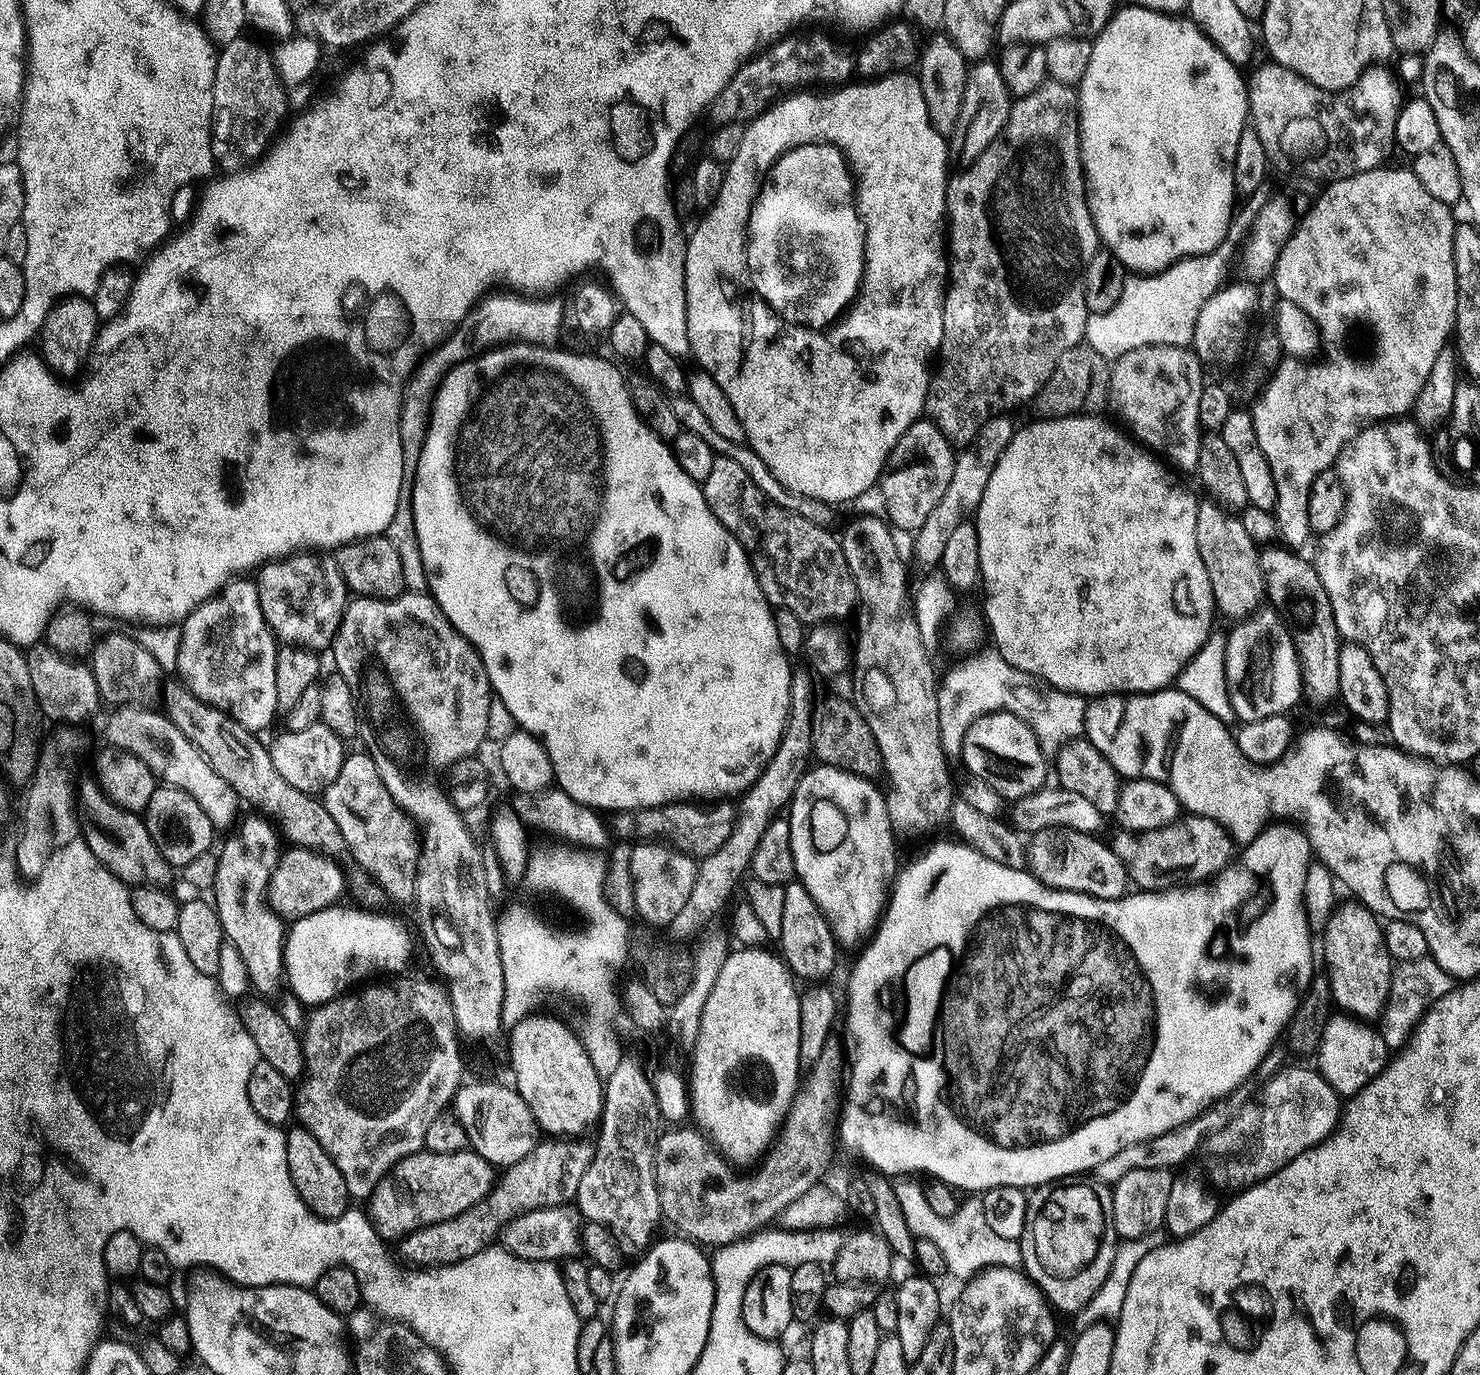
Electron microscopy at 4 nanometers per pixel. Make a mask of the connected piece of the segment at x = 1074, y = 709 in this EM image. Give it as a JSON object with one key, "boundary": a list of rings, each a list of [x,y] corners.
{"boundary":[[[995,650],[979,656],[970,664],[954,668],[945,676],[943,674],[936,689],[940,745],[946,753],[959,753],[964,747],[966,730],[970,730],[978,718],[988,716],[991,712],[1009,712],[1022,718],[1022,722],[1034,730],[1034,738],[1038,738],[1042,754],[1049,758],[1055,757],[1065,741],[1084,736],[1084,719],[1088,709],[1085,697],[1051,686],[1041,686],[1033,677],[1010,666],[1010,662],[1002,659]]]}

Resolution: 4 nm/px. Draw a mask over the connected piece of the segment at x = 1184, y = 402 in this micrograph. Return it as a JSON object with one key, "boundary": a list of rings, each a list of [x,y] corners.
{"boundary":[[[1155,344],[1122,354],[1114,361],[1111,368],[1112,373],[1108,376],[1108,404],[1129,424],[1127,427],[1131,435],[1147,445],[1153,453],[1163,457],[1169,465],[1177,464],[1182,471],[1195,473],[1200,461],[1202,443],[1198,402],[1202,399],[1202,390],[1206,383],[1204,377],[1206,368],[1200,357],[1188,346]]]}

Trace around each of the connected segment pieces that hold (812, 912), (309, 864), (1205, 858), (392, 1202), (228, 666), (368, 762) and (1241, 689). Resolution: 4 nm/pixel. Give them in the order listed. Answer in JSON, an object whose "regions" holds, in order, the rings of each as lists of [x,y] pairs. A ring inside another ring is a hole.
{"regions":[[[[799,882],[785,884],[786,907],[782,917],[782,934],[778,941],[779,955],[788,966],[793,977],[804,982],[824,982],[836,968],[836,951],[838,945],[822,910],[818,910],[818,902],[810,898],[810,890]]],[[[289,847],[287,851],[281,855],[280,861],[276,863],[276,869],[272,872],[272,876],[268,879],[268,907],[285,922],[293,920],[301,920],[322,910],[323,908],[331,908],[337,903],[336,900],[340,895],[346,892],[346,874],[340,870],[339,864],[335,859],[321,856],[319,853],[311,852],[308,848]]],[[[1188,814],[1158,830],[1138,833],[1120,830],[1117,833],[1116,841],[1111,841],[1110,847],[1124,863],[1129,881],[1136,884],[1137,889],[1146,892],[1161,891],[1165,887],[1164,876],[1169,876],[1172,882],[1183,881],[1180,879],[1187,872],[1193,872],[1196,878],[1215,877],[1233,859],[1232,837],[1218,822],[1205,816]]],[[[421,1150],[402,1158],[383,1176],[366,1204],[380,1239],[399,1242],[431,1224],[441,1223],[479,1205],[494,1185],[493,1165],[476,1152],[434,1153]]],[[[236,578],[225,584],[215,596],[199,604],[182,621],[175,675],[179,683],[188,687],[190,694],[206,702],[209,708],[222,710],[246,730],[260,734],[263,733],[263,728],[270,727],[272,719],[277,719],[278,716],[276,711],[278,697],[274,691],[277,651],[278,641],[262,614],[255,583],[248,578]]],[[[349,751],[342,762],[342,770],[338,770],[338,778],[324,789],[322,799],[330,818],[334,818],[338,826],[338,834],[342,834],[347,855],[356,859],[355,867],[380,884],[389,901],[401,900],[411,905],[422,840],[413,817],[396,805],[397,797],[383,784],[373,757],[368,752]]],[[[1262,610],[1239,621],[1233,627],[1236,629],[1227,633],[1226,686],[1237,721],[1288,714],[1296,703],[1301,703],[1300,662],[1289,625],[1281,620]]]]}

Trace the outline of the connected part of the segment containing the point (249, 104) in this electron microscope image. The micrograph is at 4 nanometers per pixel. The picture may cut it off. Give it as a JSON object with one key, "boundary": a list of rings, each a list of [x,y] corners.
{"boundary":[[[243,39],[241,44],[228,43],[223,45],[219,52],[217,53],[216,66],[215,66],[215,76],[214,76],[214,86],[212,87],[212,102],[213,102],[213,120],[212,120],[212,155],[217,160],[228,160],[236,156],[240,158],[250,158],[249,160],[259,157],[269,145],[270,139],[268,138],[279,129],[279,122],[283,118],[286,112],[286,94],[287,91],[280,81],[278,74],[275,70],[275,66],[272,62],[271,53],[269,51],[260,50],[252,41]]]}

